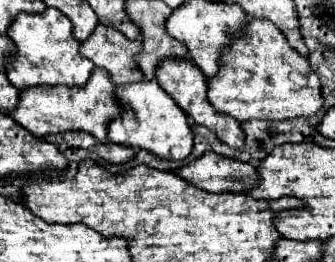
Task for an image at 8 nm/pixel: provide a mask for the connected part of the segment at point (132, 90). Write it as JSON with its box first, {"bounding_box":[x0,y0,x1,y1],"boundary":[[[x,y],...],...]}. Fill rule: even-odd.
{"bounding_box":[109,79,193,161],"boundary":[[[157,79],[139,81],[131,85],[115,87],[115,99],[119,97],[121,113],[109,123],[109,139],[119,145],[149,149],[161,159],[183,161],[193,149],[193,133],[183,109],[159,87]]]}

